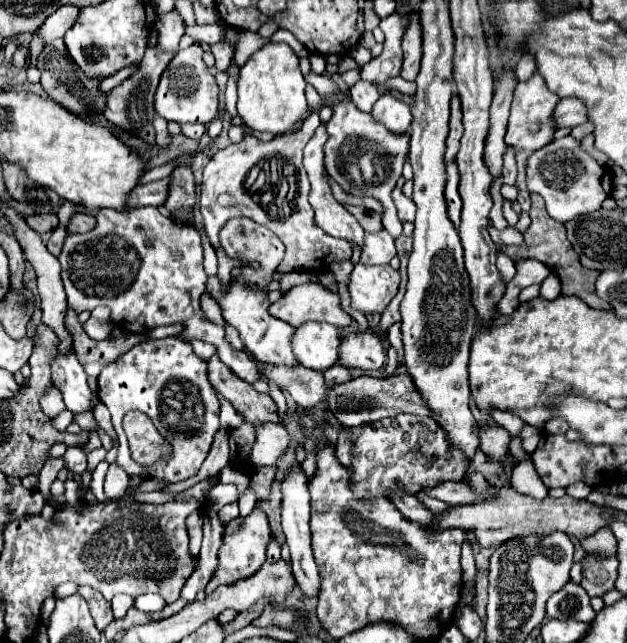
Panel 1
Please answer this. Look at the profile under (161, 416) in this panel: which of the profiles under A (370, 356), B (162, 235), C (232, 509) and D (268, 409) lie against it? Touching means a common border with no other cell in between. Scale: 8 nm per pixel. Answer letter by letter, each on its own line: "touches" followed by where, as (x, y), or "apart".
A: apart
B: touches (183, 340)
C: apart
D: touches (209, 380)

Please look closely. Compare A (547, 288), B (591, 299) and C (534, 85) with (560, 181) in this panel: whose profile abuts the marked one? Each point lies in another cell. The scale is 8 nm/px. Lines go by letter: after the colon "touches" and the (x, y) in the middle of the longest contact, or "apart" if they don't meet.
A: apart
B: touches (546, 209)
C: touches (543, 146)

